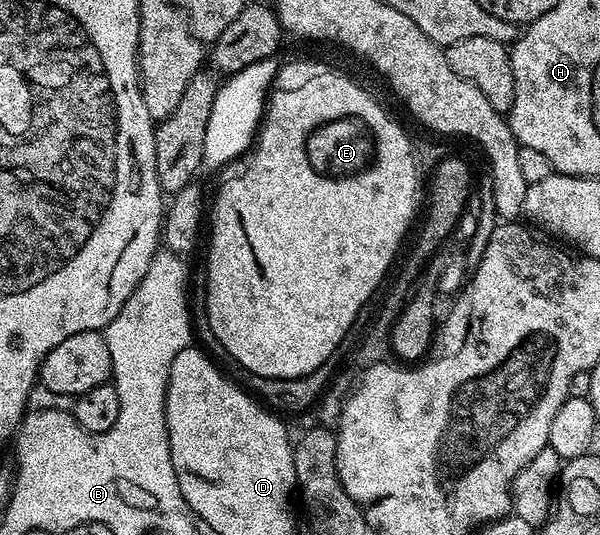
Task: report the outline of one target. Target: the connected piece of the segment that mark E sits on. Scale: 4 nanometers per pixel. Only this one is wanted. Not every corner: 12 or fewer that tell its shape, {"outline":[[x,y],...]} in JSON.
{"outline":[[280,65],[209,210],[248,375],[333,358],[420,209],[417,150]]}

